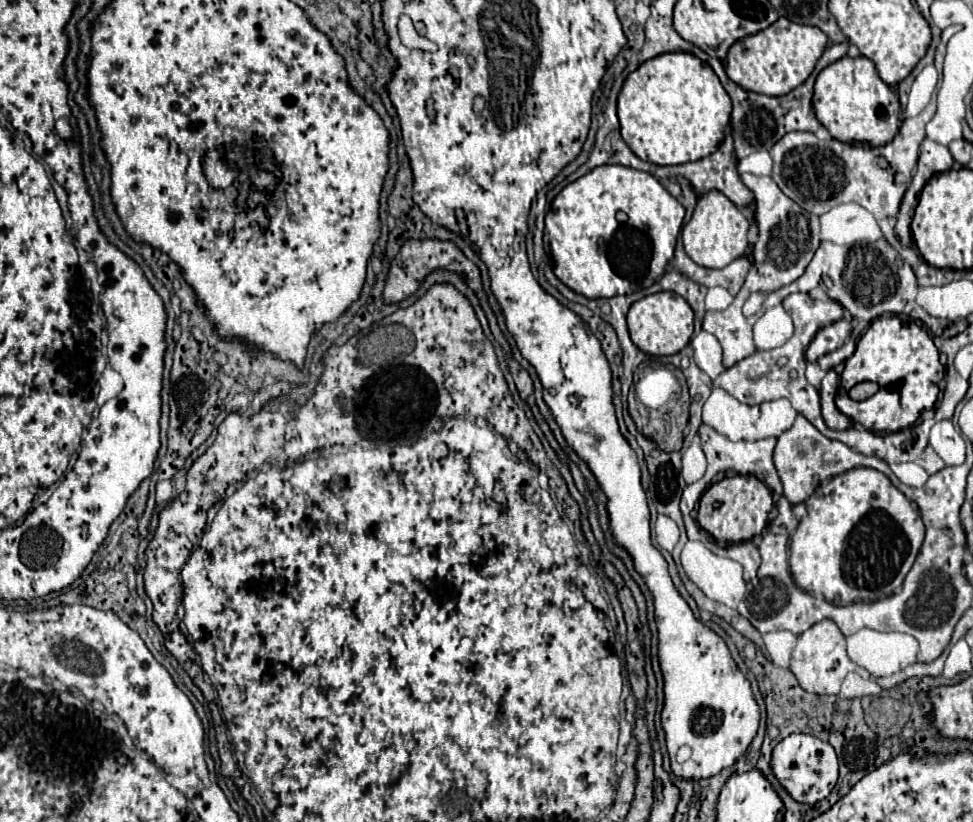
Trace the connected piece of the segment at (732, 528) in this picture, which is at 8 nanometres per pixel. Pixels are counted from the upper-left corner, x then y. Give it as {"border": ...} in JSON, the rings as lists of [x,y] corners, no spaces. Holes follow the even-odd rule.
{"border":[[[736,475],[724,477],[718,483],[712,483],[706,493],[700,497],[698,523],[704,531],[708,531],[714,539],[726,543],[740,543],[760,535],[768,523],[768,513],[772,509],[772,493],[770,489],[758,481],[754,475]],[[720,503],[720,507],[714,507]]]}

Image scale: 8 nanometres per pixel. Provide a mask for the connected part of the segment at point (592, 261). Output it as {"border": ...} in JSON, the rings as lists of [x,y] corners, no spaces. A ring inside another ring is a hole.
{"border":[[[600,165],[582,175],[574,183],[568,183],[552,201],[546,213],[544,249],[554,261],[556,277],[582,293],[588,299],[630,295],[638,289],[650,287],[660,275],[664,275],[670,259],[674,257],[674,245],[684,223],[684,207],[662,187],[662,183],[646,171],[638,171],[624,165]],[[616,211],[628,215],[626,223],[616,221]]]}

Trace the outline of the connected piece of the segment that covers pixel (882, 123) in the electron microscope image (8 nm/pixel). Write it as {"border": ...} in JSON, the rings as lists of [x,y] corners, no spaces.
{"border":[[[842,57],[824,67],[814,83],[812,109],[834,139],[844,143],[870,143],[874,147],[894,139],[900,129],[898,95],[878,77],[868,57]]]}

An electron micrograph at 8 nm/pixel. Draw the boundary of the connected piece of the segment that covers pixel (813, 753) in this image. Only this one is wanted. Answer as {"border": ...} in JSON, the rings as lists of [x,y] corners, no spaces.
{"border":[[[792,733],[784,737],[772,751],[770,767],[774,777],[780,781],[780,785],[798,803],[814,805],[816,801],[826,799],[838,781],[838,759],[832,745],[826,741],[820,741],[814,735]]]}

